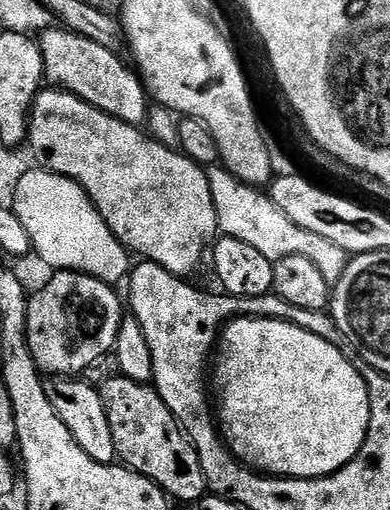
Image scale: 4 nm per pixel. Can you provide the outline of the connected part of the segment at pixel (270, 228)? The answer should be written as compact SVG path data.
M216 165L206 168L209 181L209 189L212 190L213 205L216 206L218 230L228 239L245 241L245 245L253 245L253 249L259 250L264 257L272 261L278 261L285 257L309 257L313 265L317 265L321 277L325 281L335 284L341 281L341 273L345 273L349 256L341 245L333 245L333 241L313 233L309 229L301 229L297 221L289 221L277 205L273 205L270 194L262 190L250 187L248 183L242 183L233 173L229 173L226 167Z

